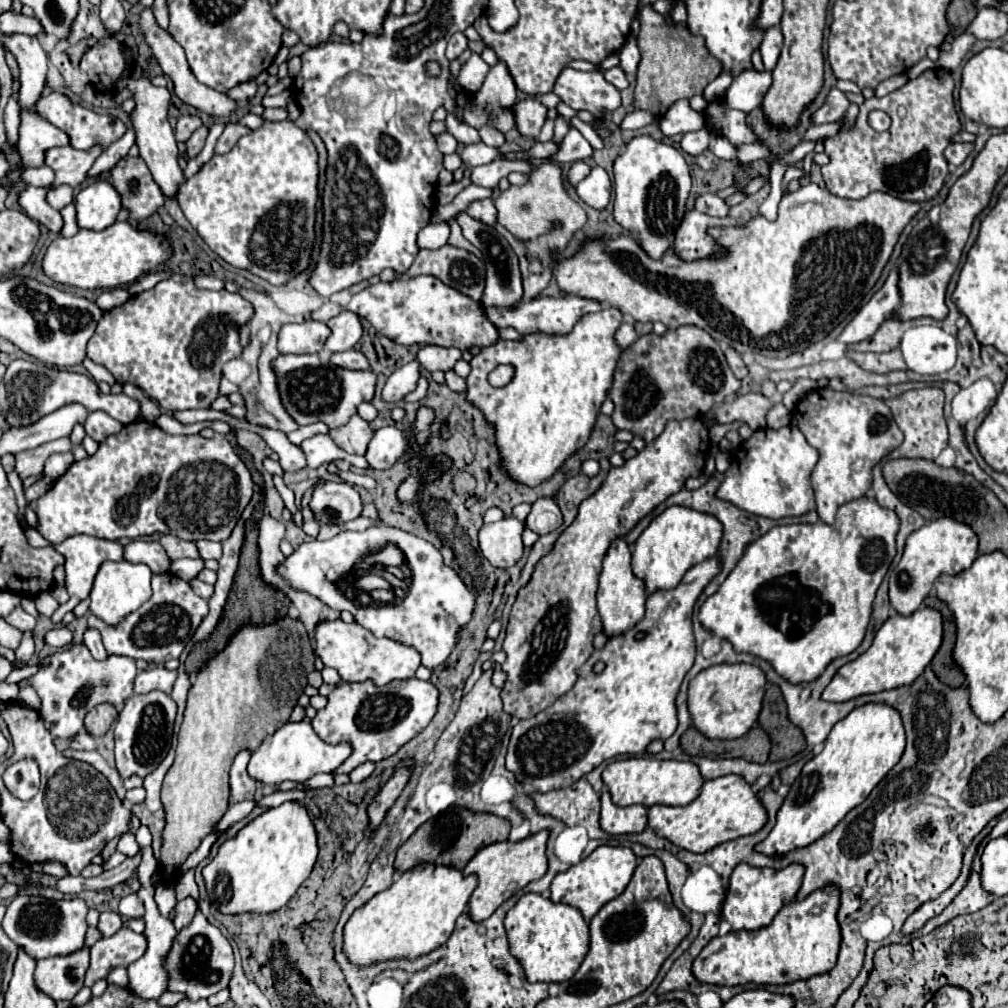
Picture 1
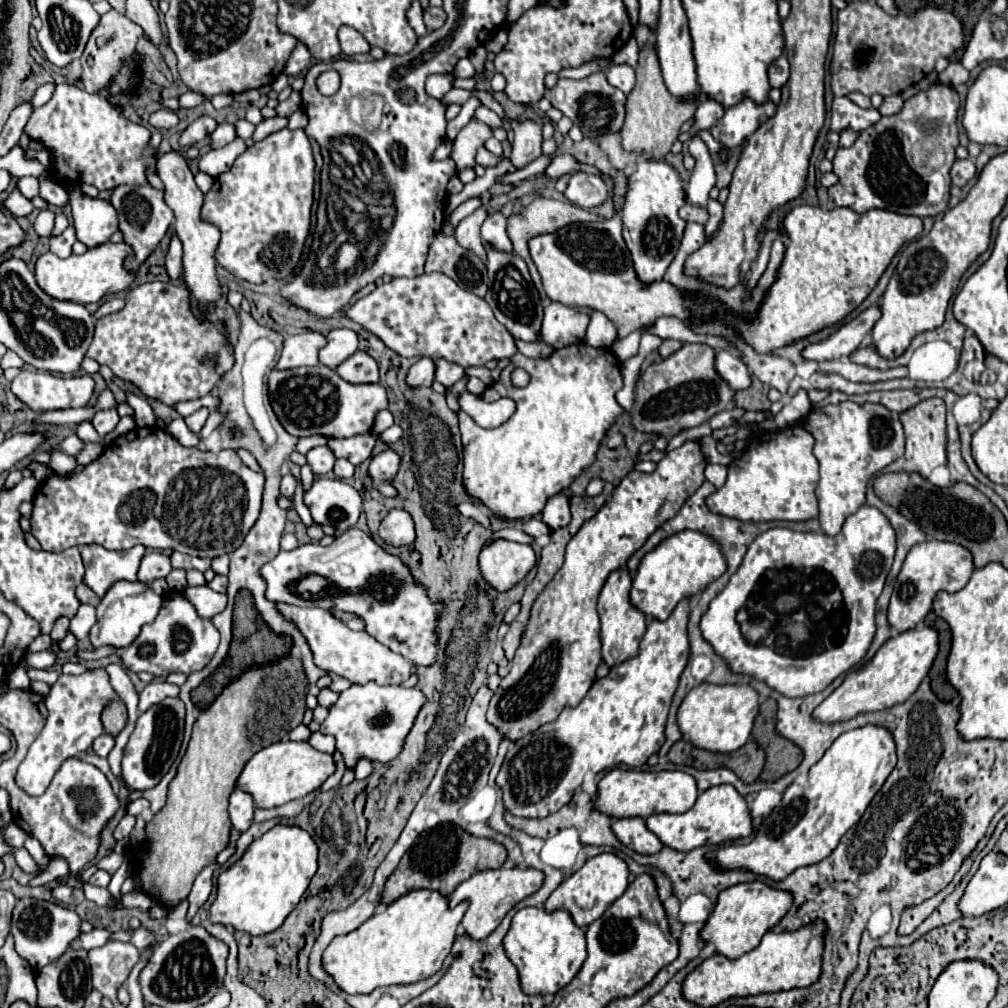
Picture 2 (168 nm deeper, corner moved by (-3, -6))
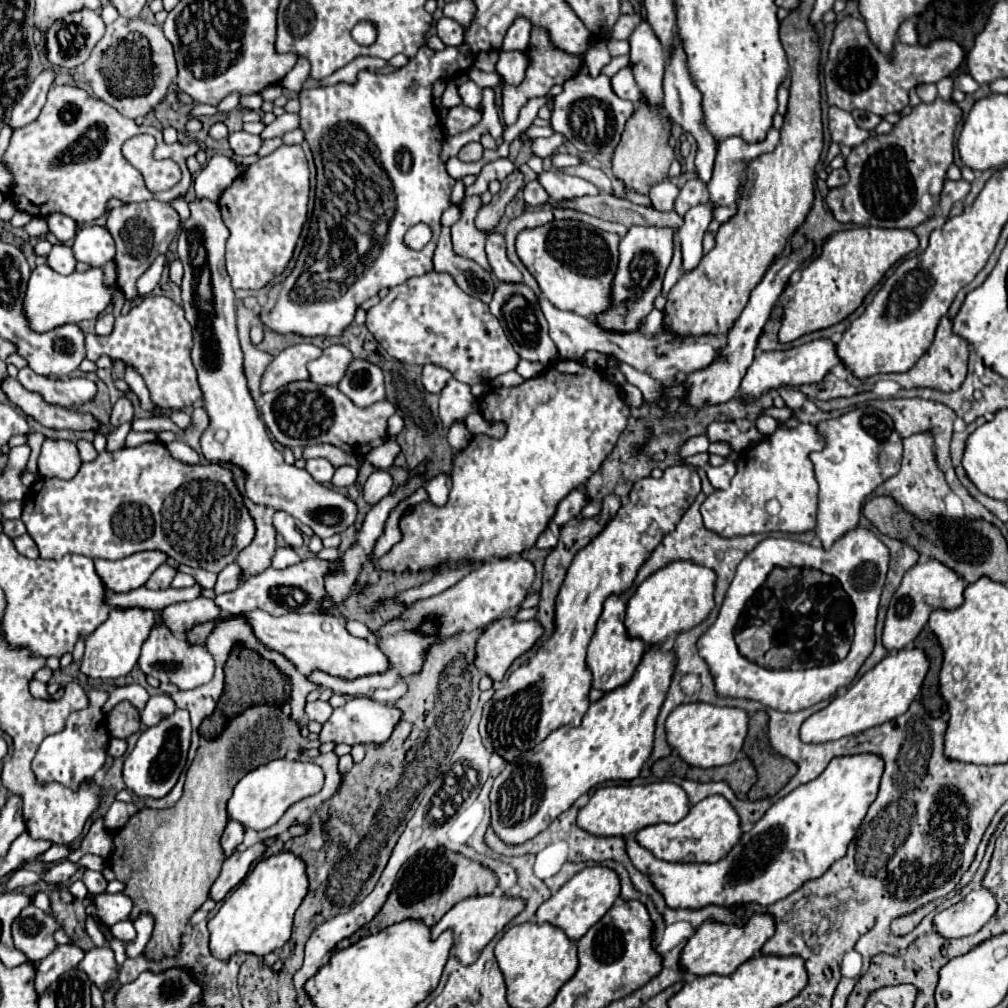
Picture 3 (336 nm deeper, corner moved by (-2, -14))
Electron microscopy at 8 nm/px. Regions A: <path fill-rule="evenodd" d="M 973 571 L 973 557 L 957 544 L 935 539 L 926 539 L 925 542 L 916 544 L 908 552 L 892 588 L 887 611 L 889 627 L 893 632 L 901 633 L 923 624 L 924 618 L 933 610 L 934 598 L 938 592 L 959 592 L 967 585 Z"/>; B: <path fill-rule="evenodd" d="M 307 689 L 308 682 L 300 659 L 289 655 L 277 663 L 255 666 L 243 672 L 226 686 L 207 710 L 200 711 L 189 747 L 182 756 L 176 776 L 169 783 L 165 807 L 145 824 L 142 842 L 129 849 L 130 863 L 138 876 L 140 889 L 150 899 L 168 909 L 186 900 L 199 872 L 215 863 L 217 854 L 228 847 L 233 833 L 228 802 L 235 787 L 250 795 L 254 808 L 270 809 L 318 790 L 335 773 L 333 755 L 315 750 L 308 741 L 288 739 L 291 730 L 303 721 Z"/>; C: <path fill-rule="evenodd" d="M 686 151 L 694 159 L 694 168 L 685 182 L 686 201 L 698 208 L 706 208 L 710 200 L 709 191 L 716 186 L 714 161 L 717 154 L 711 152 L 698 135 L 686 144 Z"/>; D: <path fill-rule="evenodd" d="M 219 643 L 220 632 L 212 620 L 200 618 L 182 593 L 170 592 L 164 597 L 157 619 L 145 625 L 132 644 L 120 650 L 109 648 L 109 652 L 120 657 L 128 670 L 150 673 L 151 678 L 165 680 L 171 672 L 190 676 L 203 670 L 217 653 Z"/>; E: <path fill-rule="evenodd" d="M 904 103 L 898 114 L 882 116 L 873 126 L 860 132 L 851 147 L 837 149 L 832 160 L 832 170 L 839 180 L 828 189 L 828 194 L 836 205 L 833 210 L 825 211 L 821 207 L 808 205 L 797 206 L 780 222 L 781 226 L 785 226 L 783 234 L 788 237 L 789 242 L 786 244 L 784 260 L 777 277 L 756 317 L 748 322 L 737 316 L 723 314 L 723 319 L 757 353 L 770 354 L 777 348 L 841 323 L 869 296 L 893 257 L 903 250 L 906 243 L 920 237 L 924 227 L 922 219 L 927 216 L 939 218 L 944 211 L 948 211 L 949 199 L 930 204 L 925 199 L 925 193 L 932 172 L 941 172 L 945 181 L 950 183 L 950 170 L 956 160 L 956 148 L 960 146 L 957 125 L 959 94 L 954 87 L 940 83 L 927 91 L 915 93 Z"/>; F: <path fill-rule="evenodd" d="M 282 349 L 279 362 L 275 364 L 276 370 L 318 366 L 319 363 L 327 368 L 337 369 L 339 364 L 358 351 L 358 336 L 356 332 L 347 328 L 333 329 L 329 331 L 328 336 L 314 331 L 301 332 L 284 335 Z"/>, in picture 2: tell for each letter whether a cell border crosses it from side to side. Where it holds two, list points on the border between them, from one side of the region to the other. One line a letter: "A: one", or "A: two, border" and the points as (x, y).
A: one
B: two, border (287, 739), (281, 739), (257, 751), (242, 767), (235, 780), (236, 786)
C: one
D: one
E: two, border (836, 207), (848, 207), (858, 213), (874, 208), (889, 209), (922, 218)
F: two, border (326, 336), (326, 343), (317, 353), (317, 358), (320, 362)

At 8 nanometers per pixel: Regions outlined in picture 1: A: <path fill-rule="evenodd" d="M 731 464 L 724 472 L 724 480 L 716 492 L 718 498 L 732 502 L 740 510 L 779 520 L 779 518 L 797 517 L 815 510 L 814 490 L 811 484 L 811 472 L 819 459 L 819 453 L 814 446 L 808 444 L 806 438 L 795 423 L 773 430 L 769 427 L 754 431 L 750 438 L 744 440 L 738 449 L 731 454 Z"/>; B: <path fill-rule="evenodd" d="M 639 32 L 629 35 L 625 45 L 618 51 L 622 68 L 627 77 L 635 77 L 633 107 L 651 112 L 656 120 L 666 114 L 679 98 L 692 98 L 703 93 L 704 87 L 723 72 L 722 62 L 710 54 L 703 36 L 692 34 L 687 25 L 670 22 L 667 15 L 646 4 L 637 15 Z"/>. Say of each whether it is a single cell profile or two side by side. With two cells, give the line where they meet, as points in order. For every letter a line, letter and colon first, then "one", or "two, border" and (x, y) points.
A: one
B: two, border (636, 36), (636, 45), (640, 53), (640, 59), (635, 76)

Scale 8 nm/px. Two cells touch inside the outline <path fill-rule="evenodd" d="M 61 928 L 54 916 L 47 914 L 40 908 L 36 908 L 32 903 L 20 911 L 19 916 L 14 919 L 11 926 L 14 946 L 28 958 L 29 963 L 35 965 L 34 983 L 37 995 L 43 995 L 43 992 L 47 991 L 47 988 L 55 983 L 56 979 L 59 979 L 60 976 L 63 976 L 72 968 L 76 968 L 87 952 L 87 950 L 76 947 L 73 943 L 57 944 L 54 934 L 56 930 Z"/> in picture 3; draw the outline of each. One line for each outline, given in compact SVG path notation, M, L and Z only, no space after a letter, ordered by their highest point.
M31 903L20 911L11 926L14 946L28 958L29 963L38 965L59 947L54 934L61 928L54 916Z
M69 943L59 945L59 947L44 957L38 965L35 965L35 988L37 995L43 995L47 988L55 983L56 979L63 976L64 973L76 968L84 958L87 950L76 947L75 944Z

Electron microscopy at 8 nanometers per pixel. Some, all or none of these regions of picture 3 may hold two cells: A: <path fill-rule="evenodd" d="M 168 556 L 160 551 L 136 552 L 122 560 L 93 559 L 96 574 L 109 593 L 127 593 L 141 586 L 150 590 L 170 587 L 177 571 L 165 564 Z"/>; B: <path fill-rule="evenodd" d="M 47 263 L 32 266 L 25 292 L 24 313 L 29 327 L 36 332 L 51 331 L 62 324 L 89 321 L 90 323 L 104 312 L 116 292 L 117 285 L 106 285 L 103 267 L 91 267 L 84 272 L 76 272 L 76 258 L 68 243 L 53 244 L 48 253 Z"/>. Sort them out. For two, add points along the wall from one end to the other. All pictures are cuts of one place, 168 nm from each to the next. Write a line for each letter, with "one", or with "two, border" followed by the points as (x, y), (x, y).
A: two, border (164, 563), (149, 576), (145, 585)
B: two, border (46, 265), (62, 274), (74, 271)

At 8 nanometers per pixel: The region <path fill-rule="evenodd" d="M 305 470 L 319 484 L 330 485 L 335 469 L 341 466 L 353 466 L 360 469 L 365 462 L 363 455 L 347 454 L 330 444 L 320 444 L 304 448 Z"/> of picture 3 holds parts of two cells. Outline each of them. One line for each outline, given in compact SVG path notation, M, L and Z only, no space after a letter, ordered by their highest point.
M330 444L308 446L304 448L303 451L303 458L306 460L325 458L334 466L334 469L338 469L341 466L353 466L358 470L362 466L362 463L365 462L365 457L363 455L347 454L343 450L340 450L340 448L336 448L336 446Z
M312 458L306 460L305 470L312 476L315 482L322 485L330 485L335 472L334 466L325 458Z

